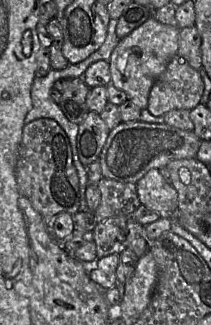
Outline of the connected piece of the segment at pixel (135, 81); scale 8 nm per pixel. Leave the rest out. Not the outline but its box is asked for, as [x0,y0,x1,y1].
[110,17,179,110]

